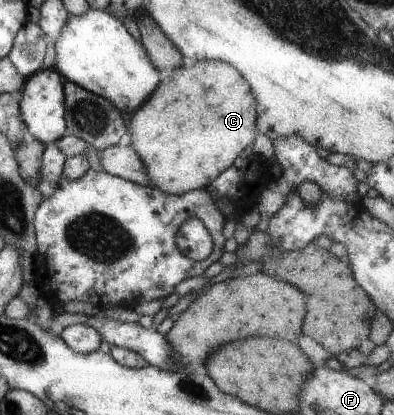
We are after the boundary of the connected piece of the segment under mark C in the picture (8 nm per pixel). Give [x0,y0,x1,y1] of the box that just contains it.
[126,62,256,195]

